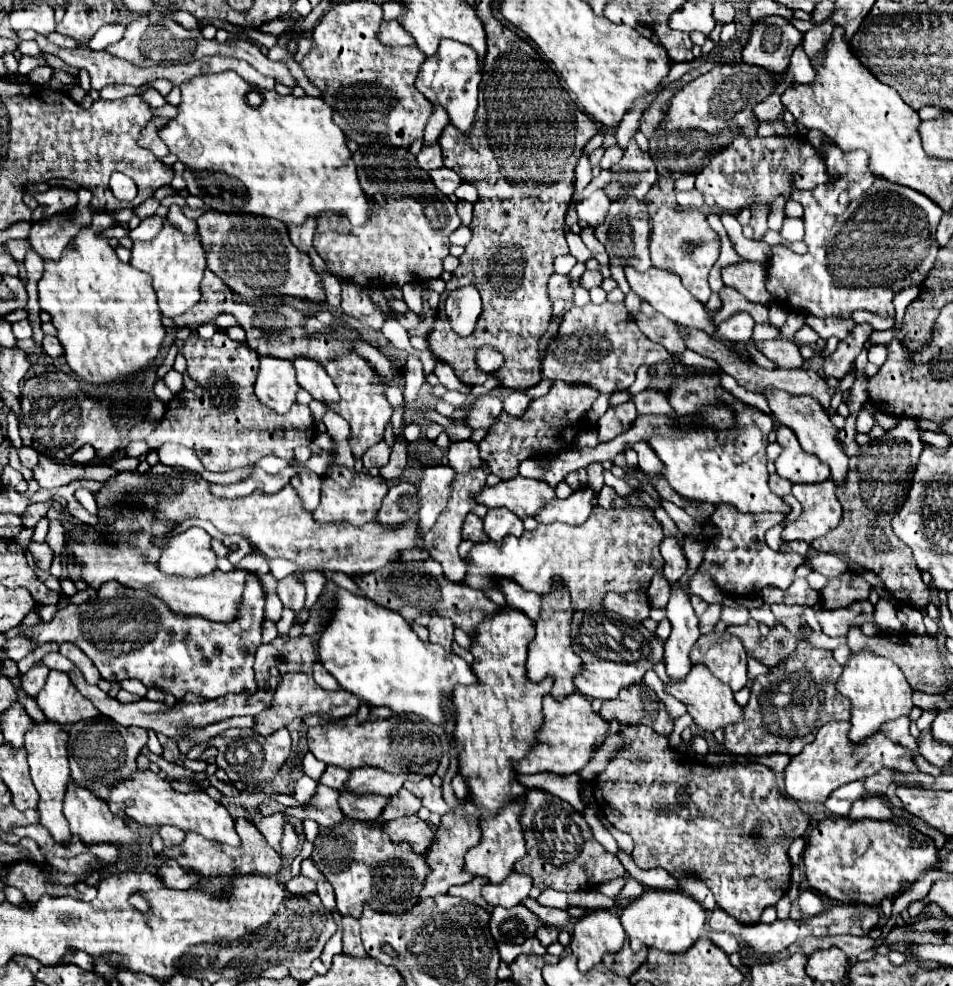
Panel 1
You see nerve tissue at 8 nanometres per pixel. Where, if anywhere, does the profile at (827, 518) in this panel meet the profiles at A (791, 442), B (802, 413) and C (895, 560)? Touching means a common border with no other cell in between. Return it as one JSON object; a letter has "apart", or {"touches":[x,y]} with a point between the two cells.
{"A":{"touches":[813,483]},"B":{"touches":[834,482]},"C":{"touches":[840,520]}}

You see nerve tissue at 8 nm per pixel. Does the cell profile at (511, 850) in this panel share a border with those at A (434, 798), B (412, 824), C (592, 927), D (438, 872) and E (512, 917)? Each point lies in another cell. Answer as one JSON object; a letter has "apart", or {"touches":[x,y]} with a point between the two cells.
{"A":"apart","B":"apart","C":"apart","D":{"touches":[471,847]},"E":"apart"}

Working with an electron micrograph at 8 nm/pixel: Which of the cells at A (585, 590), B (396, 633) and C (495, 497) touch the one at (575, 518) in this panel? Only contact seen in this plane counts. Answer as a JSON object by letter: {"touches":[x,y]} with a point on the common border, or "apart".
{"A":{"touches":[567,523]},"B":"apart","C":{"touches":[544,506]}}

